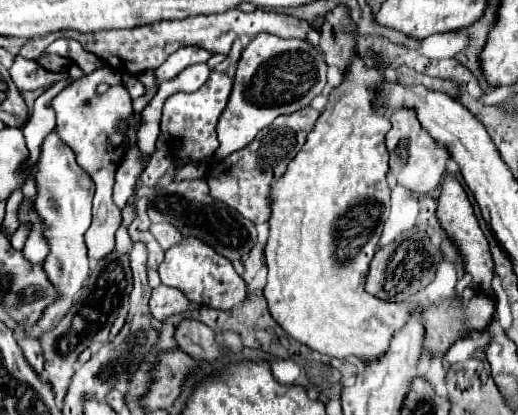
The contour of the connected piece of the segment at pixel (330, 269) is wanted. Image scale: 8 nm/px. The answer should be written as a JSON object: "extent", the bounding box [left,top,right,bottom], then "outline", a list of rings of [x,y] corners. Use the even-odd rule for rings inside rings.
{"extent":[265,54,495,362],"outline":[[[359,54],[353,56],[347,70],[343,72],[343,82],[331,90],[329,102],[315,122],[315,128],[309,132],[307,142],[289,162],[287,172],[271,184],[271,218],[269,238],[265,244],[265,266],[269,270],[265,298],[271,316],[293,340],[331,358],[347,360],[349,356],[355,356],[361,362],[379,360],[389,350],[395,332],[409,322],[411,312],[419,306],[425,326],[423,356],[433,358],[435,354],[449,352],[455,342],[465,340],[473,332],[483,334],[493,320],[495,300],[481,288],[473,290],[469,300],[465,300],[461,294],[455,294],[439,306],[431,302],[385,302],[365,292],[365,276],[381,238],[383,224],[389,216],[389,186],[385,180],[389,156],[385,148],[385,134],[391,130],[391,122],[385,110],[375,110],[379,88],[387,82],[387,64],[379,56],[371,60],[373,64],[367,66],[365,58]]]}

